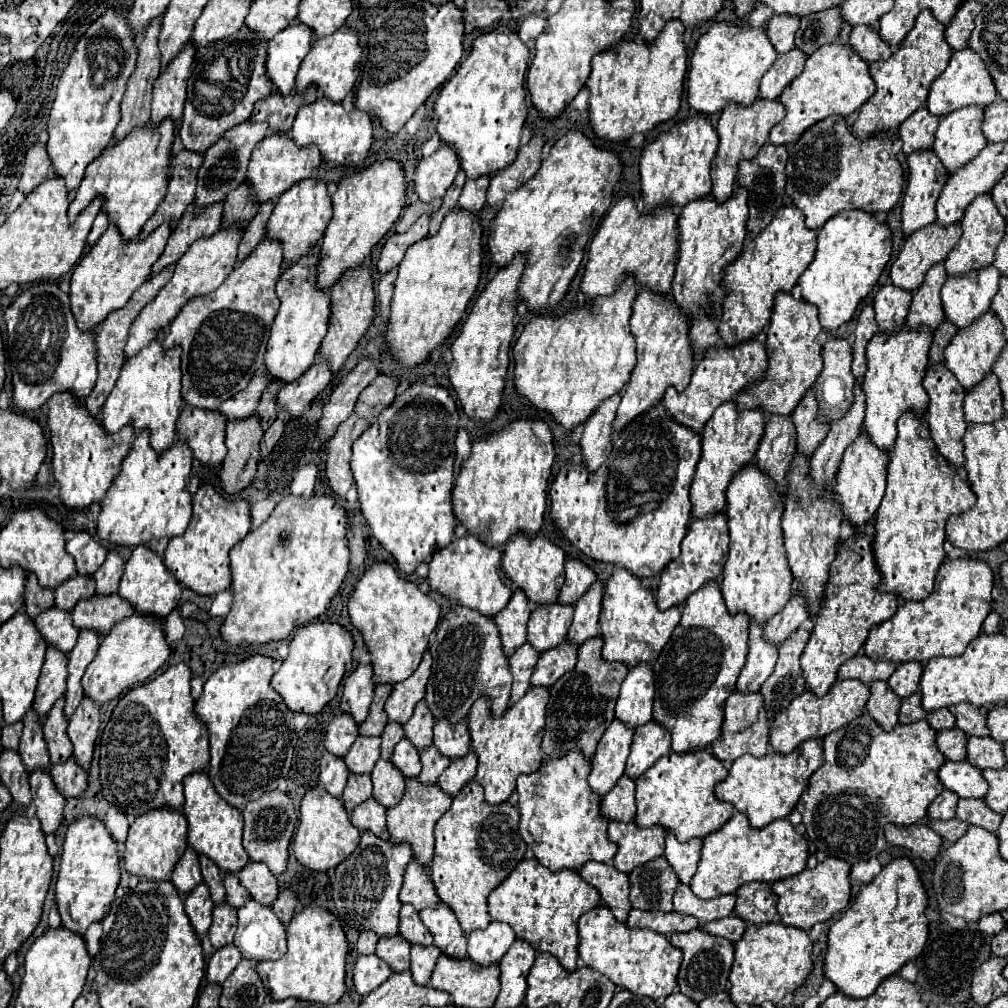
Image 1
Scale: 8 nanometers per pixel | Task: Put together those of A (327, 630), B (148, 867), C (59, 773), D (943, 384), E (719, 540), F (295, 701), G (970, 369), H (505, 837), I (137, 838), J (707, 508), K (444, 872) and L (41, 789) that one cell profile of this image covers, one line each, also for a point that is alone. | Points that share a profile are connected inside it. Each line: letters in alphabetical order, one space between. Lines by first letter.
A F
B I
C
D
E
G
H K
J
L

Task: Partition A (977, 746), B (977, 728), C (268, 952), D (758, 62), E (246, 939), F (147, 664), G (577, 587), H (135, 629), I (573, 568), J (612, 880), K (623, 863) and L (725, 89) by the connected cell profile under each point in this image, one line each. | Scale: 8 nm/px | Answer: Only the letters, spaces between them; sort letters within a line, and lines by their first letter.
A
B
C E
D L
F H
G I
J
K

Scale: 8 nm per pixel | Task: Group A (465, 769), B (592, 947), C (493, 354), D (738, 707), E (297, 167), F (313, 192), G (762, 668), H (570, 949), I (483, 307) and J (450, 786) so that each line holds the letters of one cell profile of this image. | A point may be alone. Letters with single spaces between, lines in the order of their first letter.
A J
B
C I
D
E
F
G
H

